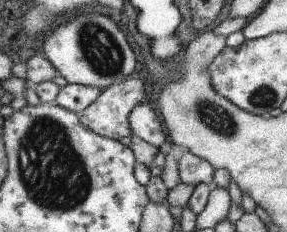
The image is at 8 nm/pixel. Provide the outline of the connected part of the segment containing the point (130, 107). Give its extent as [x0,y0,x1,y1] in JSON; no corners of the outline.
[80,79,146,140]

